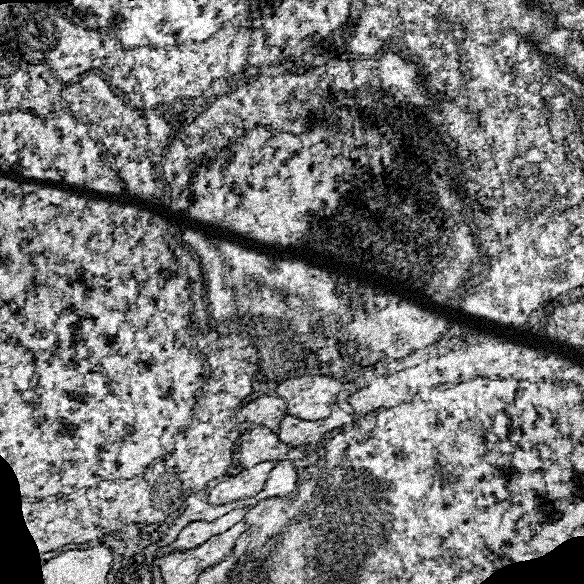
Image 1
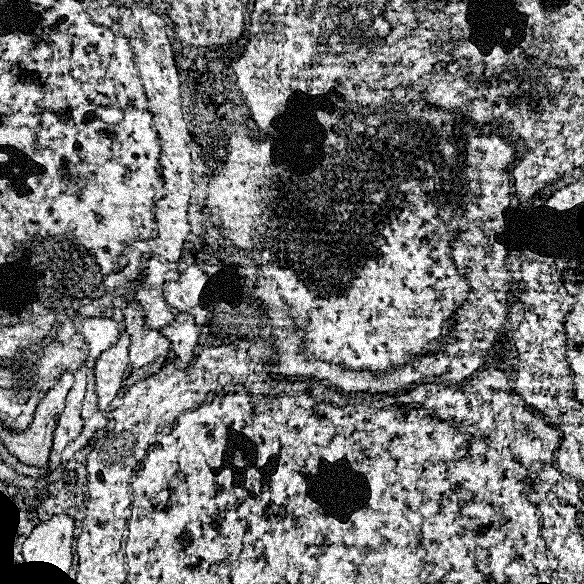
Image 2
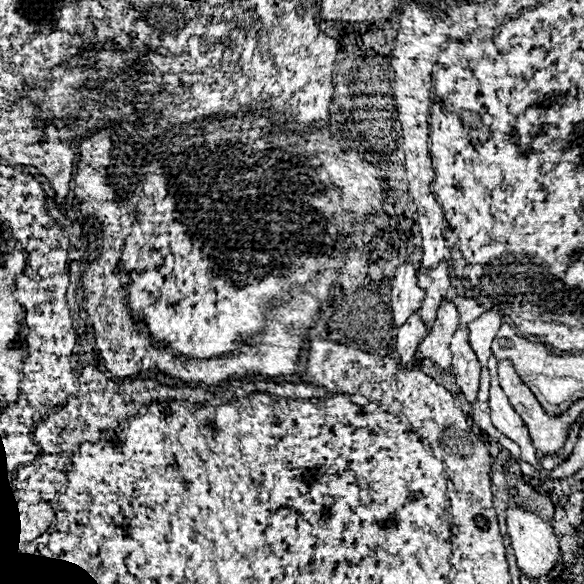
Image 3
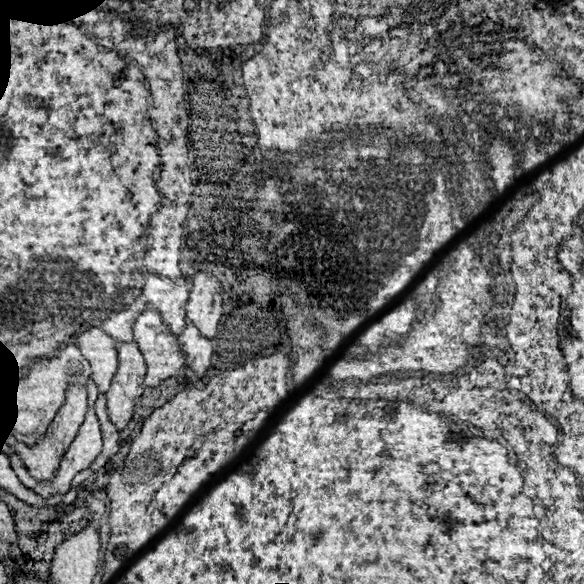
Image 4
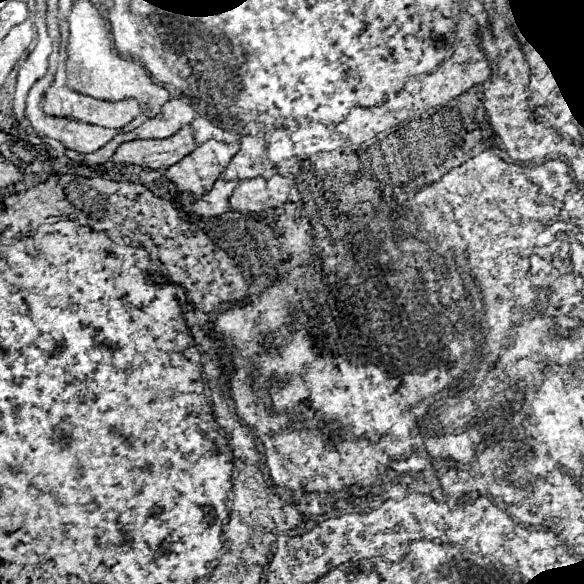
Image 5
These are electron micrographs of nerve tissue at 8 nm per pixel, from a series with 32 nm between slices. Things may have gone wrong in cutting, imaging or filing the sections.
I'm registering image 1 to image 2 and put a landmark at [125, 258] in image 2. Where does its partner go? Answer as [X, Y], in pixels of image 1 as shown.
[357, 442]

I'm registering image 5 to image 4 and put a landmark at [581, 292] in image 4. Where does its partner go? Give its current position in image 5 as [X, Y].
[391, 572]

